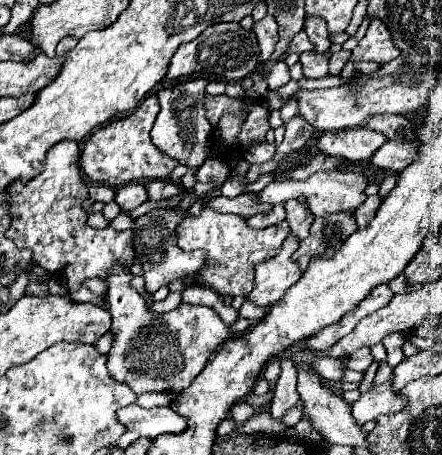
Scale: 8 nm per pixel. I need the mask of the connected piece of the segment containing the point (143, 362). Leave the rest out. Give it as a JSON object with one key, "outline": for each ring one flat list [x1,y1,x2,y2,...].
{"outline":[[115,265,111,269,107,305,109,313,113,313,113,349,105,355,109,373,119,383,127,383,135,395,167,391,179,393,201,373,215,347,231,337,229,327,211,307,203,305,181,303,169,313,155,313,129,281,131,273,125,267]]}

